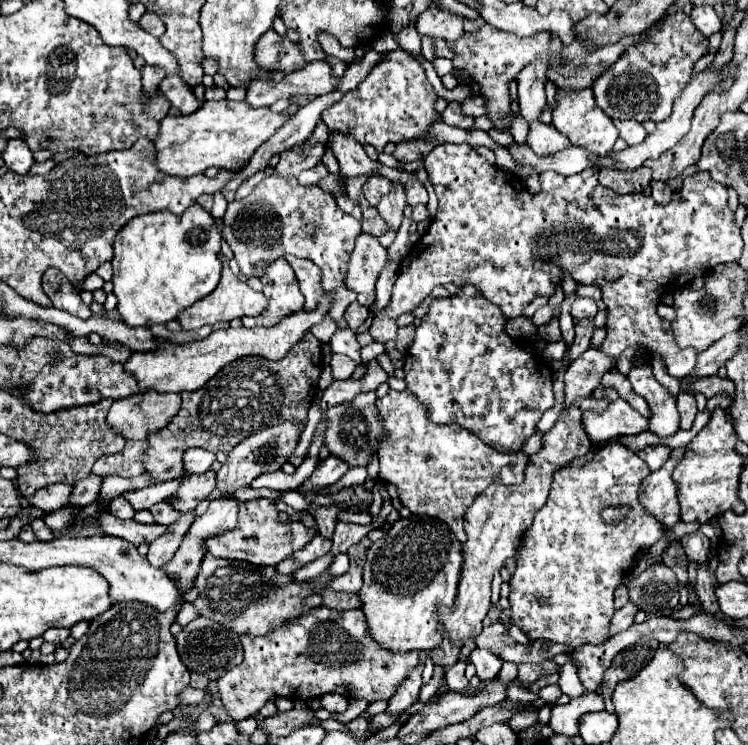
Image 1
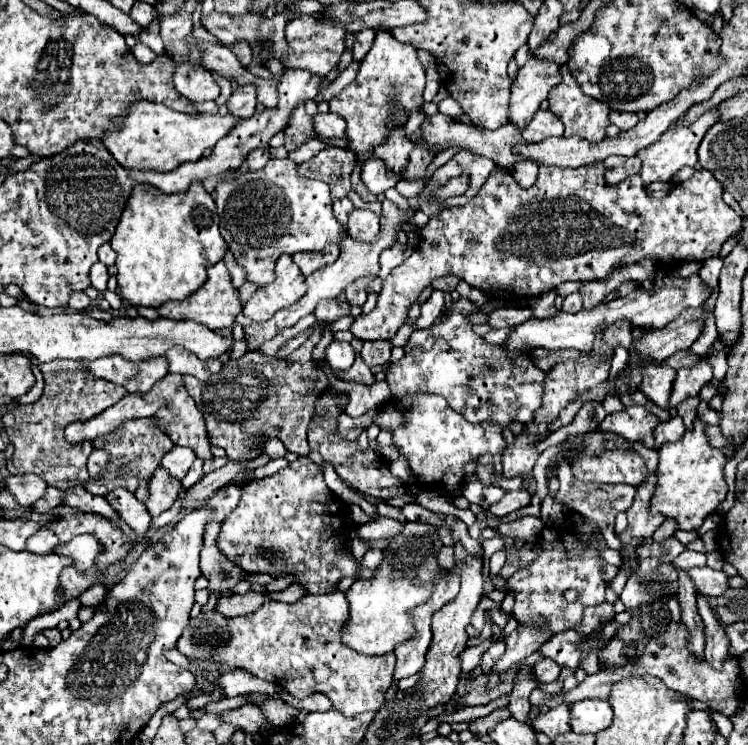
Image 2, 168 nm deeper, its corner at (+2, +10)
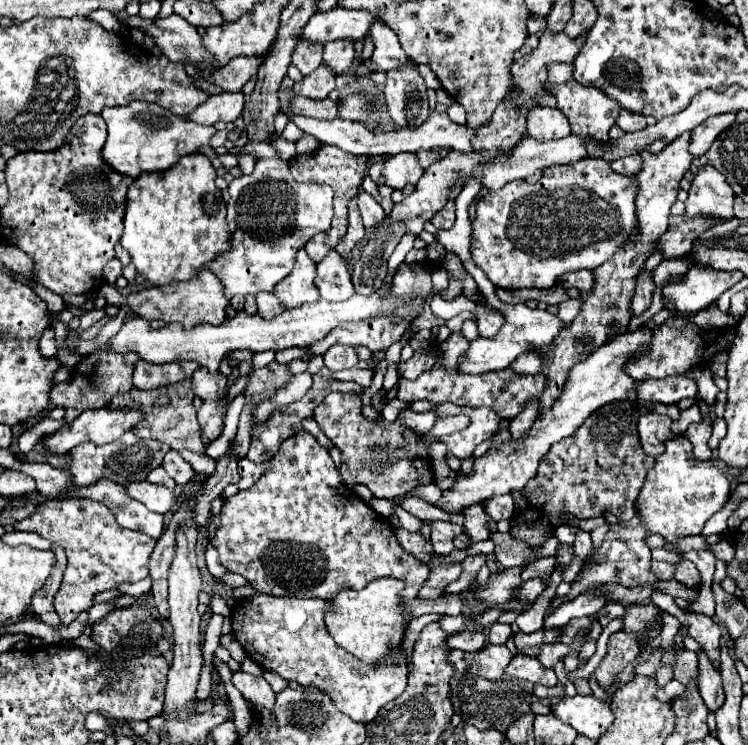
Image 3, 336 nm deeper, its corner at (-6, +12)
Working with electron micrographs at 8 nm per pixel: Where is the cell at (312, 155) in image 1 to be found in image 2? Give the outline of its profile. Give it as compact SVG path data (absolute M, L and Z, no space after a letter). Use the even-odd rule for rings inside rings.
M306 100L300 106L296 106L294 114L292 114L292 122L290 126L284 130L286 132L286 148L288 152L292 152L294 148L298 148L304 140L310 138L312 134L312 116L316 114L316 100Z

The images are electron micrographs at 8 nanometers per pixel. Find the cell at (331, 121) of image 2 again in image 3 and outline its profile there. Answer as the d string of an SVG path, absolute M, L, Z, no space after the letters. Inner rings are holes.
M294 96L292 112L300 112L304 116L318 118L318 120L334 120L336 118L336 102L332 102L330 98L310 100L310 98L302 98L302 96Z

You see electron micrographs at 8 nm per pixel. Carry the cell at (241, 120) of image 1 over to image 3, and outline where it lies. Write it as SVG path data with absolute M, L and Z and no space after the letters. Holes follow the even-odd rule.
M132 100L132 104L118 108L104 108L100 114L108 124L108 140L104 144L104 160L118 170L138 178L142 172L164 172L174 166L182 156L198 152L202 146L208 146L210 138L216 134L214 126L196 124L184 116L176 116L158 104Z

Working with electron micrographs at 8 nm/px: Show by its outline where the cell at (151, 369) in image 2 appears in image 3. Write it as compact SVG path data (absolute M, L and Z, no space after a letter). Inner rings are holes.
M136 360L132 378L134 378L136 388L152 390L152 388L174 384L192 376L192 372L198 366L200 364L190 362L190 360L178 360L178 362L168 362L168 364L148 364L146 360Z

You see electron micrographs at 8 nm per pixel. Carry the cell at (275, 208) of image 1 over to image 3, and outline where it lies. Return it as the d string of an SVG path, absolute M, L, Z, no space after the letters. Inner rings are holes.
M282 158L258 160L250 176L238 176L230 182L228 194L228 222L234 222L232 248L226 256L206 264L224 284L228 298L236 294L256 296L260 292L272 292L292 272L296 252L312 236L330 228L334 190L316 182L292 180L288 162Z

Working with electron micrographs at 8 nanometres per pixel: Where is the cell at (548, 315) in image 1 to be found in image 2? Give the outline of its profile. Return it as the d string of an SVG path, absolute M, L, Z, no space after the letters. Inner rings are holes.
M496 308L488 314L488 324L492 328L506 328L516 326L522 320L528 320L532 316L530 308Z

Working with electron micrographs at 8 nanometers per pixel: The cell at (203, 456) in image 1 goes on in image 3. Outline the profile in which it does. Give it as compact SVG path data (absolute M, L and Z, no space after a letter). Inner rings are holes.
M170 450L166 456L164 456L164 462L162 462L162 468L176 480L178 486L186 486L192 478L194 478L194 468L180 456L178 450Z

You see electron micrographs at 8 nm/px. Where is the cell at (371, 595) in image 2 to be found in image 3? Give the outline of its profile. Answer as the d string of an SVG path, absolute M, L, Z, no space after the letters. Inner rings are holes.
M378 578L372 580L364 590L342 590L332 600L332 612L326 614L326 628L338 646L358 656L366 664L380 660L392 648L402 642L402 636L408 628L408 606L404 606L404 598L400 592L404 590L402 580L394 578Z

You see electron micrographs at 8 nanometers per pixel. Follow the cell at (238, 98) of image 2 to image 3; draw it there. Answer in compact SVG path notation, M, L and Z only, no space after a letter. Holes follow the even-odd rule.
M242 92L216 94L216 96L210 96L188 118L194 120L194 122L198 122L198 124L214 124L216 120L234 122L236 118L242 116L242 108L244 108L244 96L242 96Z

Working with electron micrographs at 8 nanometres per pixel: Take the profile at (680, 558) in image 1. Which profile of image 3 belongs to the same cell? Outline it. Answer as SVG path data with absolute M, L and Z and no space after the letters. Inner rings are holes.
M704 648L698 650L698 658L700 658L700 678L698 678L700 696L702 696L704 704L708 706L708 710L716 710L724 702L724 690L722 690L720 672L712 664L712 660L708 658Z

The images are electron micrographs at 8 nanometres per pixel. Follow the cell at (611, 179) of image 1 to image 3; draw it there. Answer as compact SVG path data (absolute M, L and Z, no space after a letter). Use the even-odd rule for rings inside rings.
M626 156L626 158L620 158L620 160L614 160L612 162L612 170L618 172L618 174L624 174L624 176L636 176L636 172L640 172L642 168L642 156Z

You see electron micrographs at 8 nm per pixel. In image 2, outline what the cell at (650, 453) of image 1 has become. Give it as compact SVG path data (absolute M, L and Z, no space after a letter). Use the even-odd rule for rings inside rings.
M674 416L674 418L670 418L668 422L660 422L660 424L656 426L656 430L654 430L656 448L662 446L664 442L676 442L676 440L680 440L682 434L684 434L684 430L686 430L686 428L684 428L684 422L682 422L680 416Z

